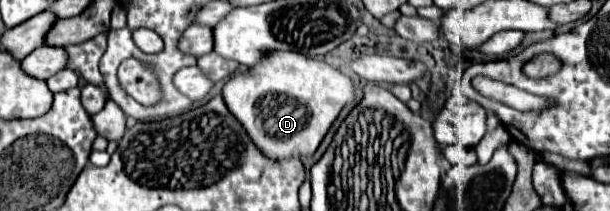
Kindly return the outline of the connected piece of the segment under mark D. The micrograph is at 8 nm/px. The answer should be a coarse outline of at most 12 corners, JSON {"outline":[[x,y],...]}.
{"outline":[[266,54],[222,98],[270,160],[312,156],[350,76]]}

